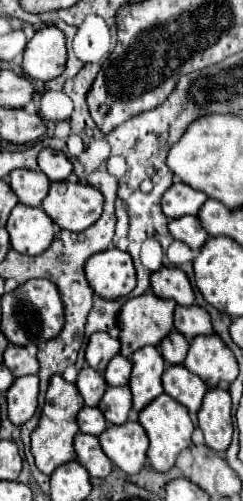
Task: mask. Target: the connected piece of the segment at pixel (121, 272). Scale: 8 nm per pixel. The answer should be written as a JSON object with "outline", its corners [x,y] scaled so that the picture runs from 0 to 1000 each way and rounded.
{"outline":[[[449,495],[383,507],[350,523],[358,563],[432,599],[523,591],[556,575],[556,531],[523,503]]]}

